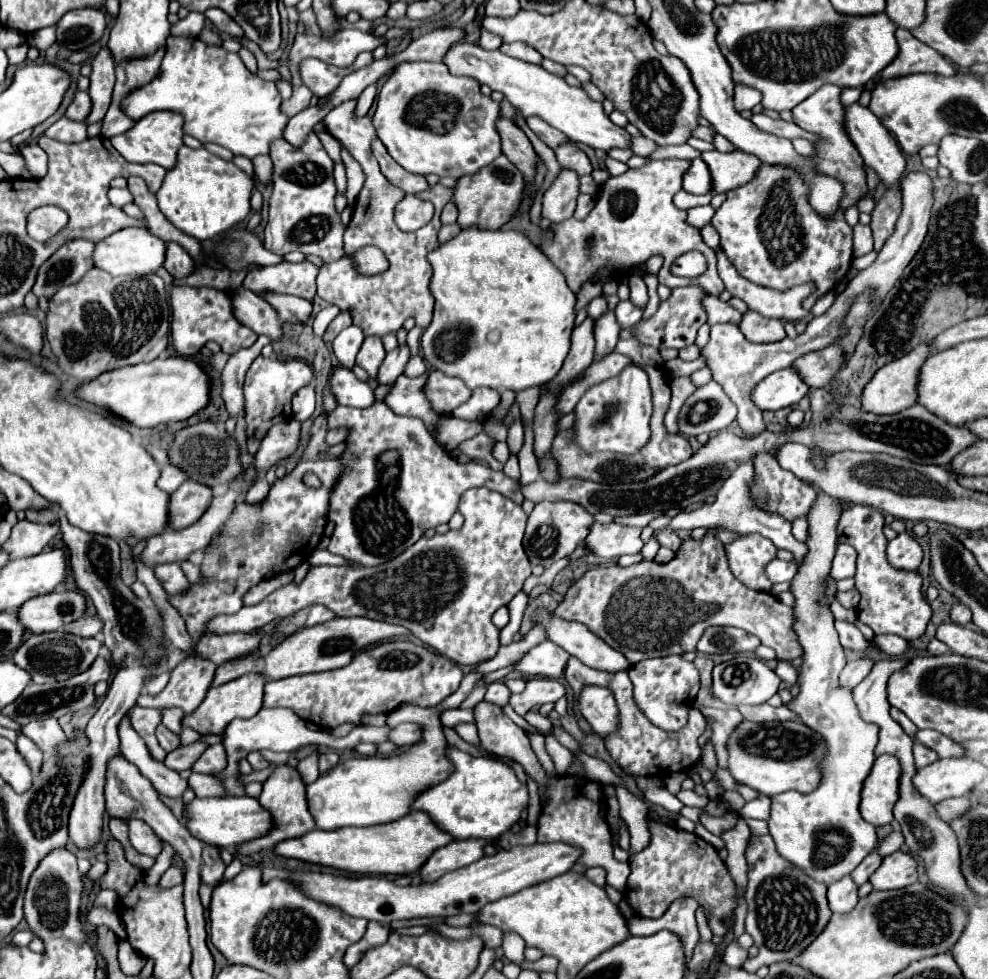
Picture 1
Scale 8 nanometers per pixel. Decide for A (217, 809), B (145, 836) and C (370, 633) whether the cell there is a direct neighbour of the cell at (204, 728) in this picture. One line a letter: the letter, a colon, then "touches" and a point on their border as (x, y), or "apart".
A: apart
B: apart
C: touches (263, 675)

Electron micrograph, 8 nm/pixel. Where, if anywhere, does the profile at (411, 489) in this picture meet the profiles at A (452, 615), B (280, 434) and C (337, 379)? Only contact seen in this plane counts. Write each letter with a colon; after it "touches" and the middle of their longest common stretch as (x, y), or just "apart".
A: touches (489, 489)
B: apart
C: touches (356, 407)

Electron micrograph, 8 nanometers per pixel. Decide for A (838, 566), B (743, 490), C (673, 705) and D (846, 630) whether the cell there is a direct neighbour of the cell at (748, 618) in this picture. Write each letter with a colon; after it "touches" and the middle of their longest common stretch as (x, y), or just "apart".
A: apart
B: touches (714, 526)
C: touches (656, 657)
D: apart

